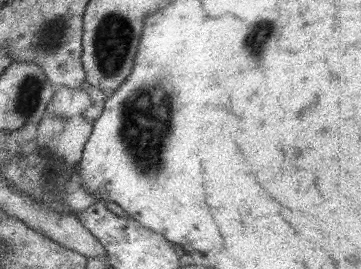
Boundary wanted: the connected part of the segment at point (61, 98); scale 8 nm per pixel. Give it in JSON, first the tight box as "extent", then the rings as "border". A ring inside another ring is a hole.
{"extent":[46,86,92,119],"border":[[[58,86],[54,90],[54,98],[50,100],[46,113],[49,117],[69,119],[82,115],[92,106],[88,92],[82,88],[70,89]]]}

